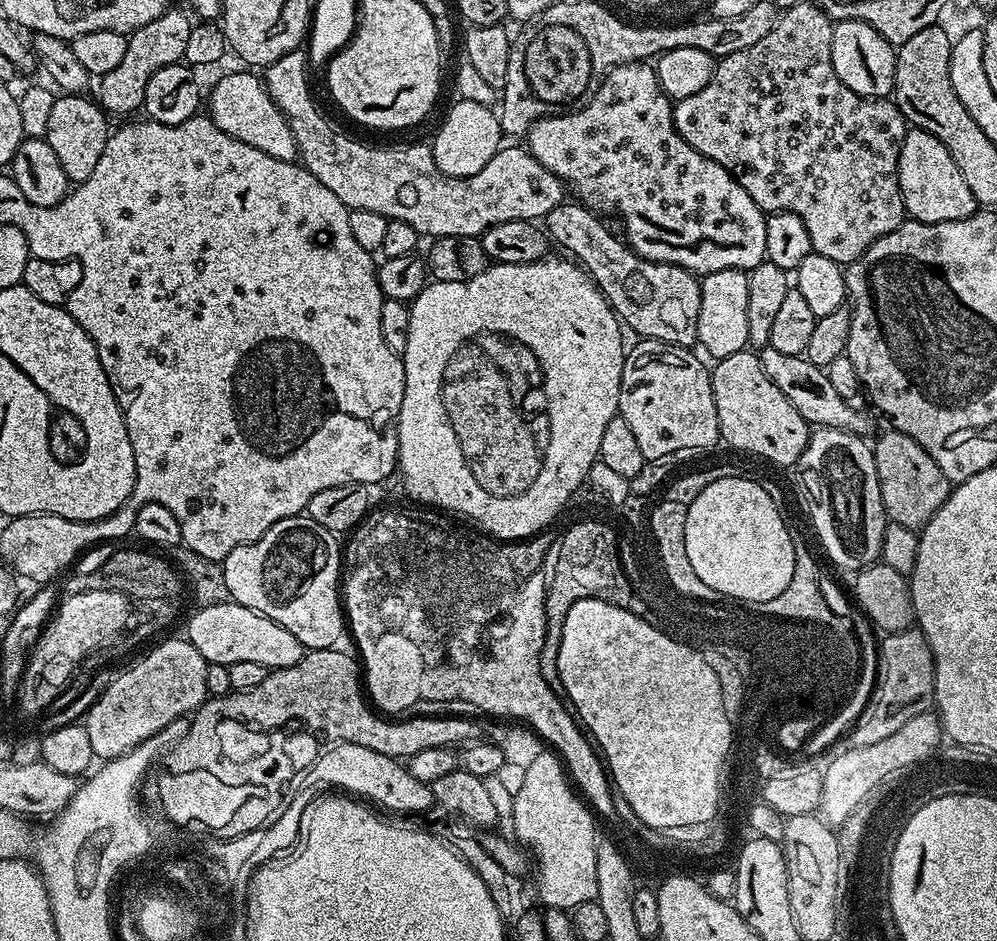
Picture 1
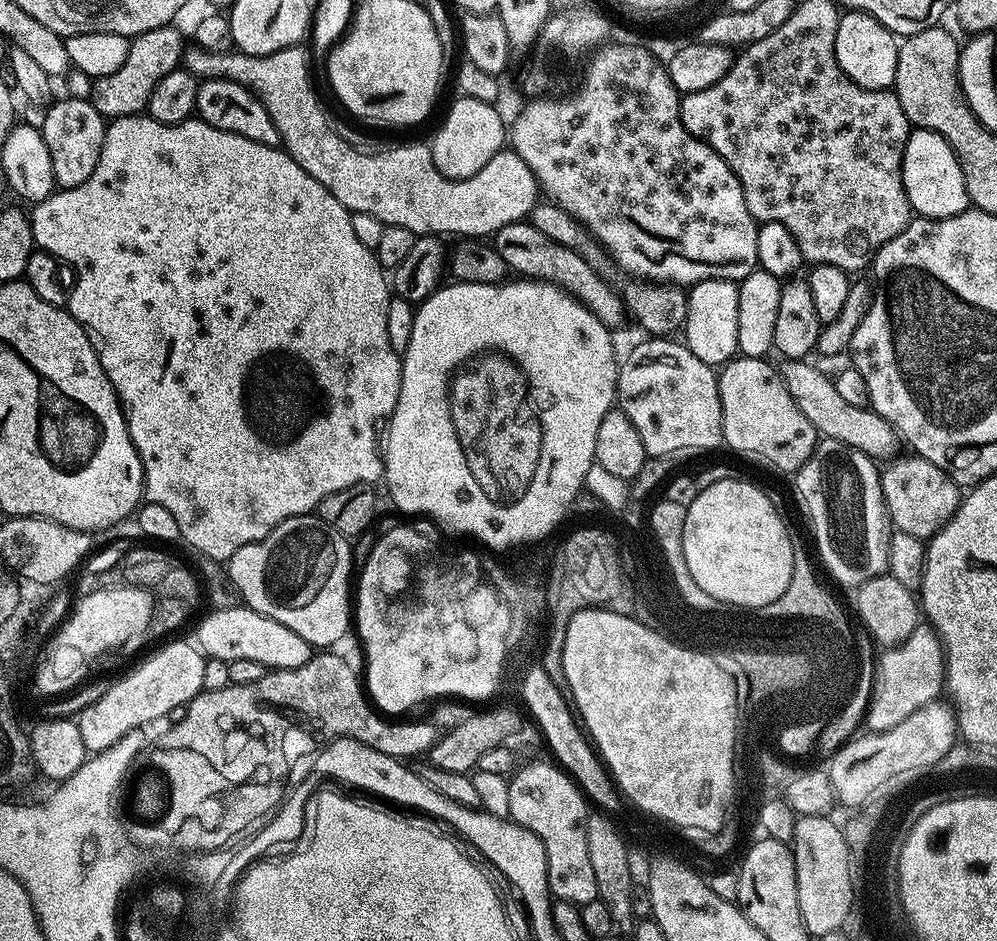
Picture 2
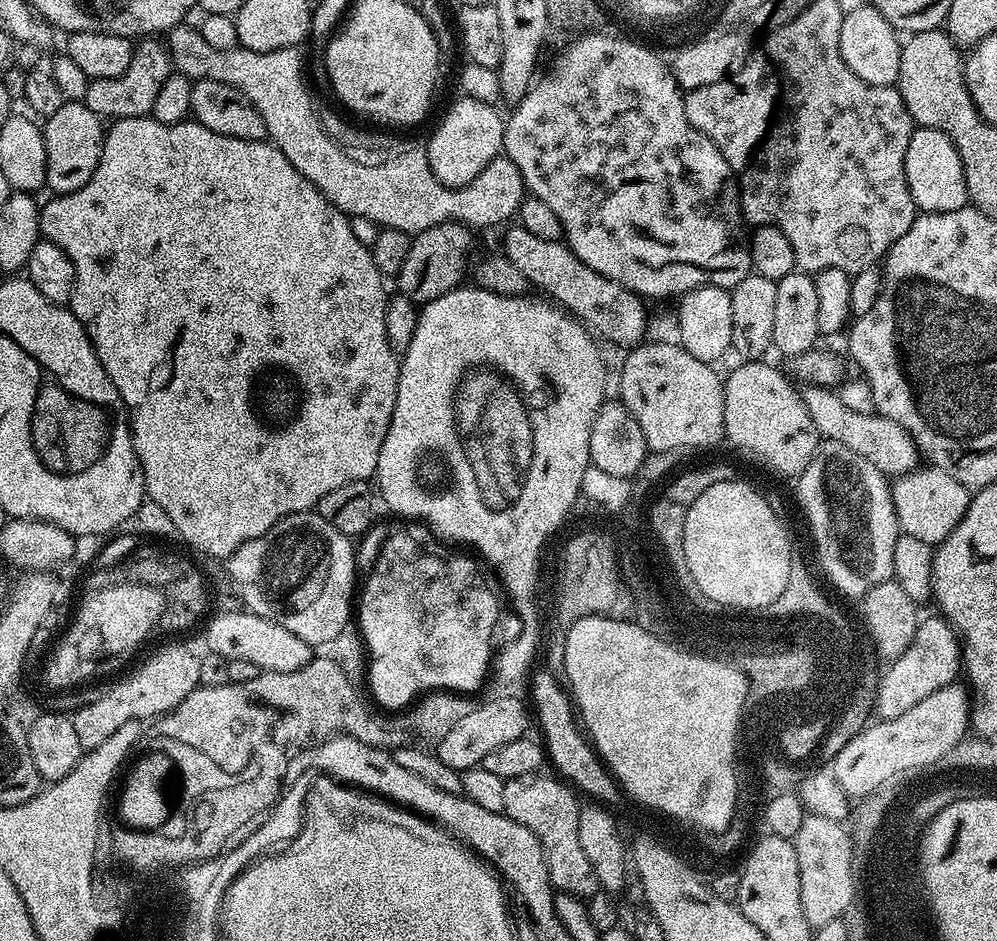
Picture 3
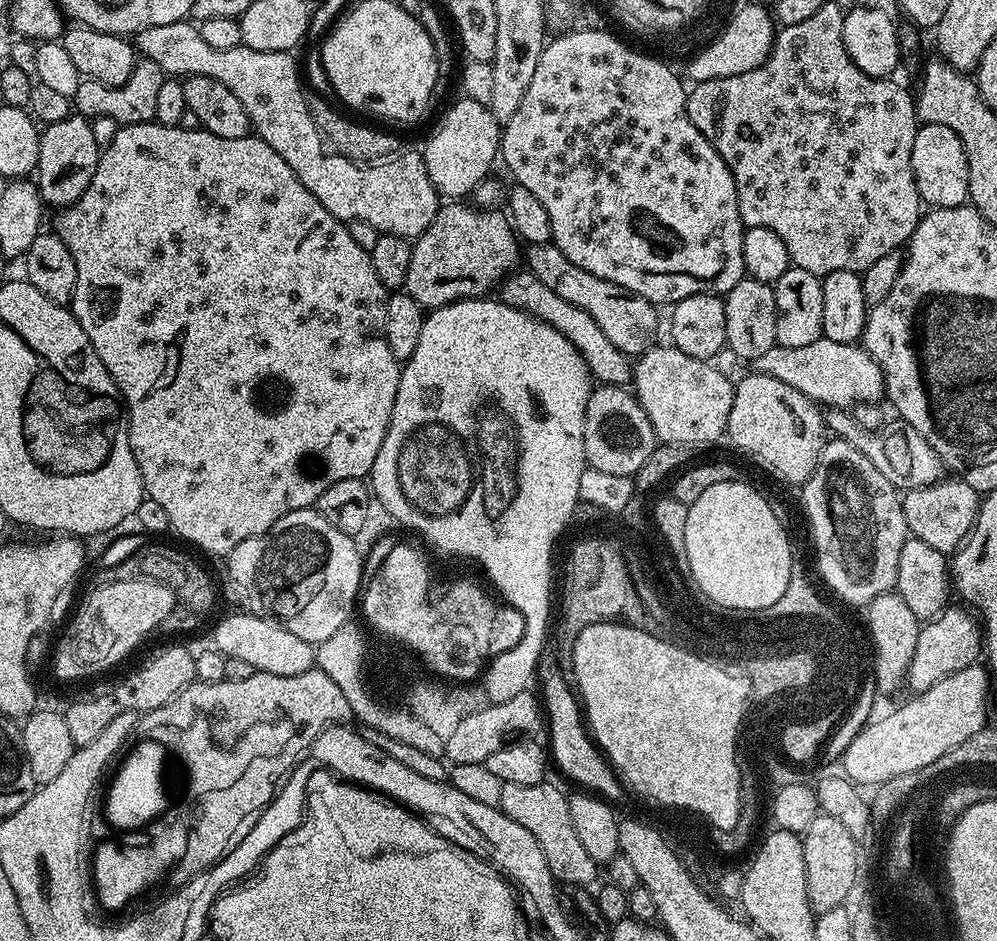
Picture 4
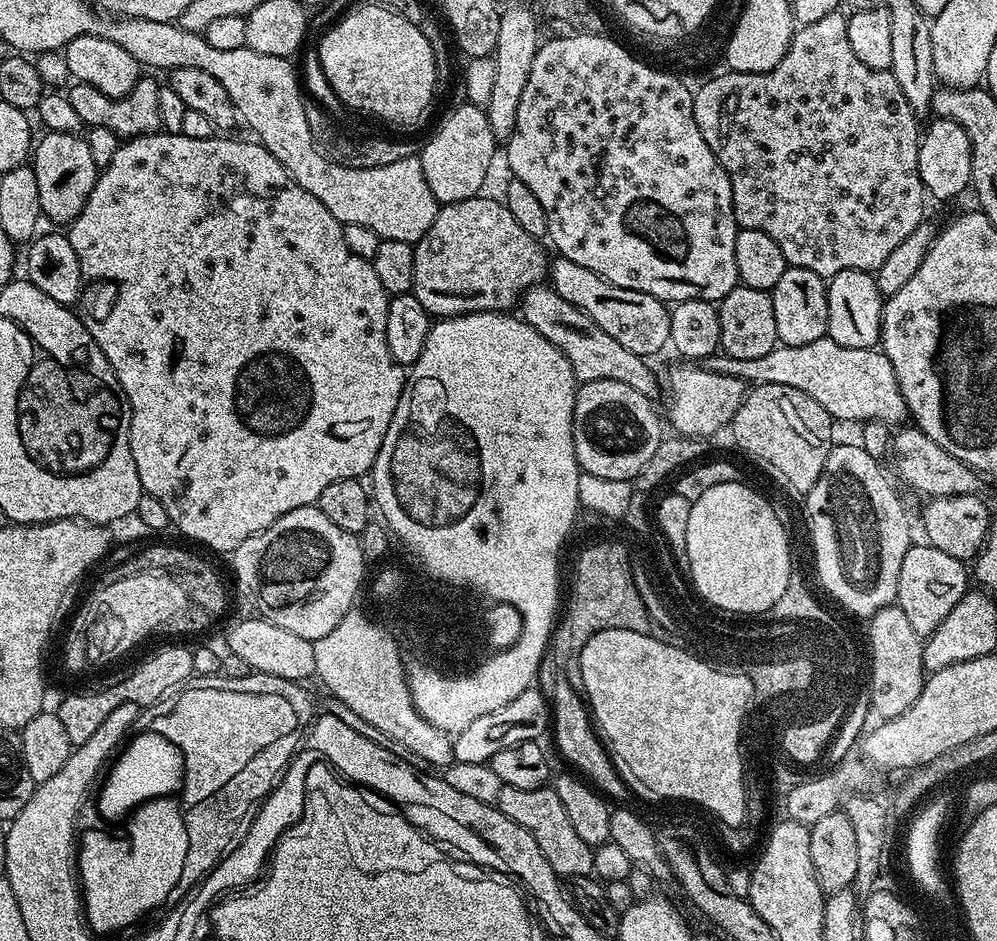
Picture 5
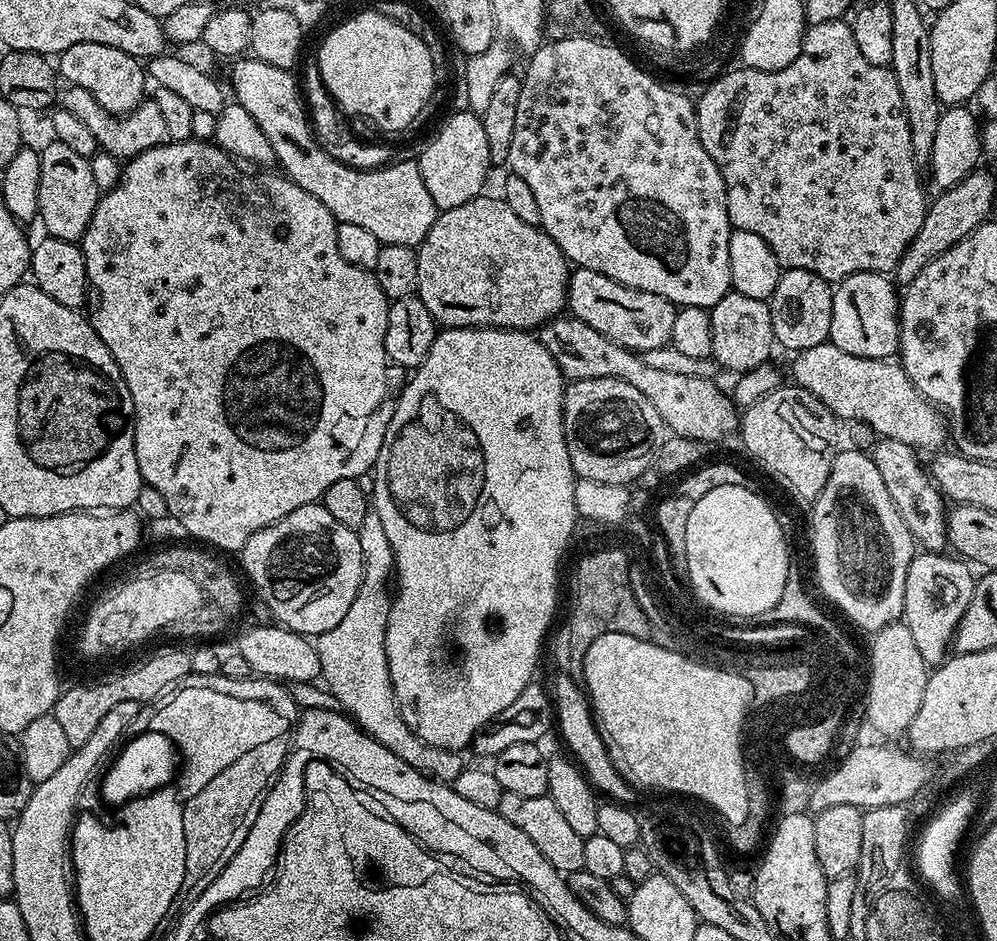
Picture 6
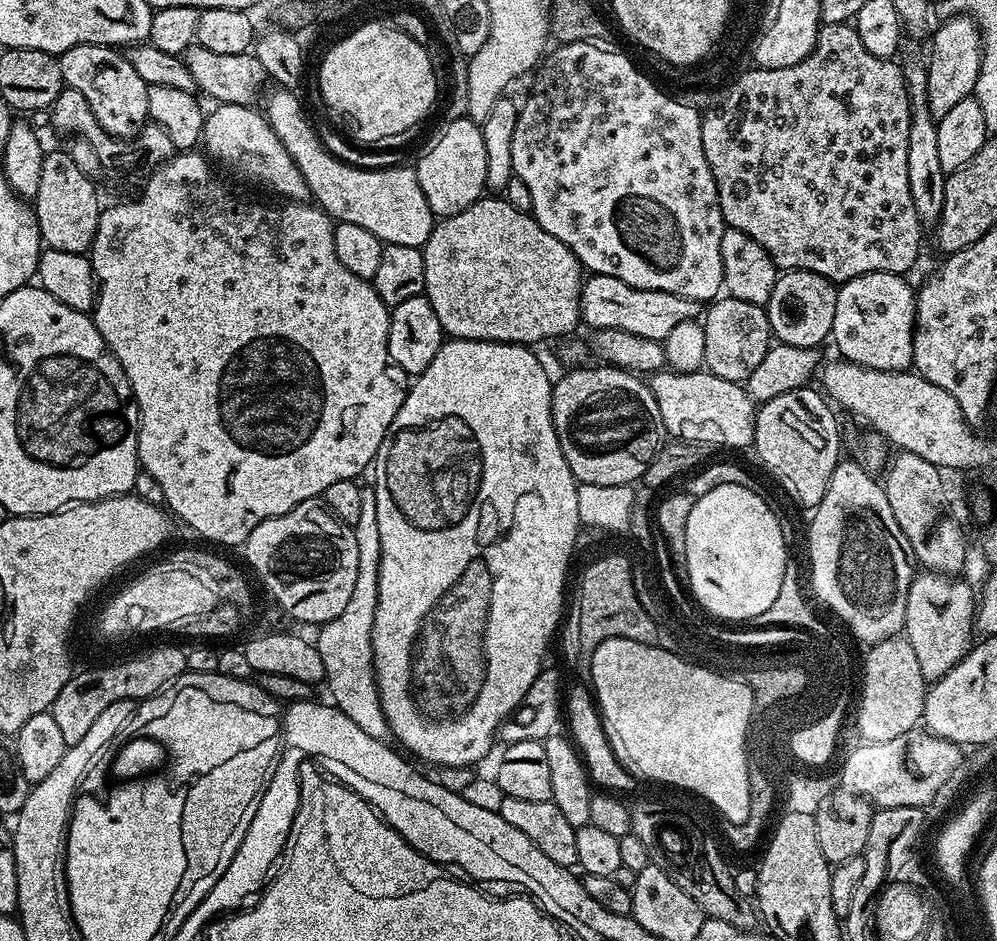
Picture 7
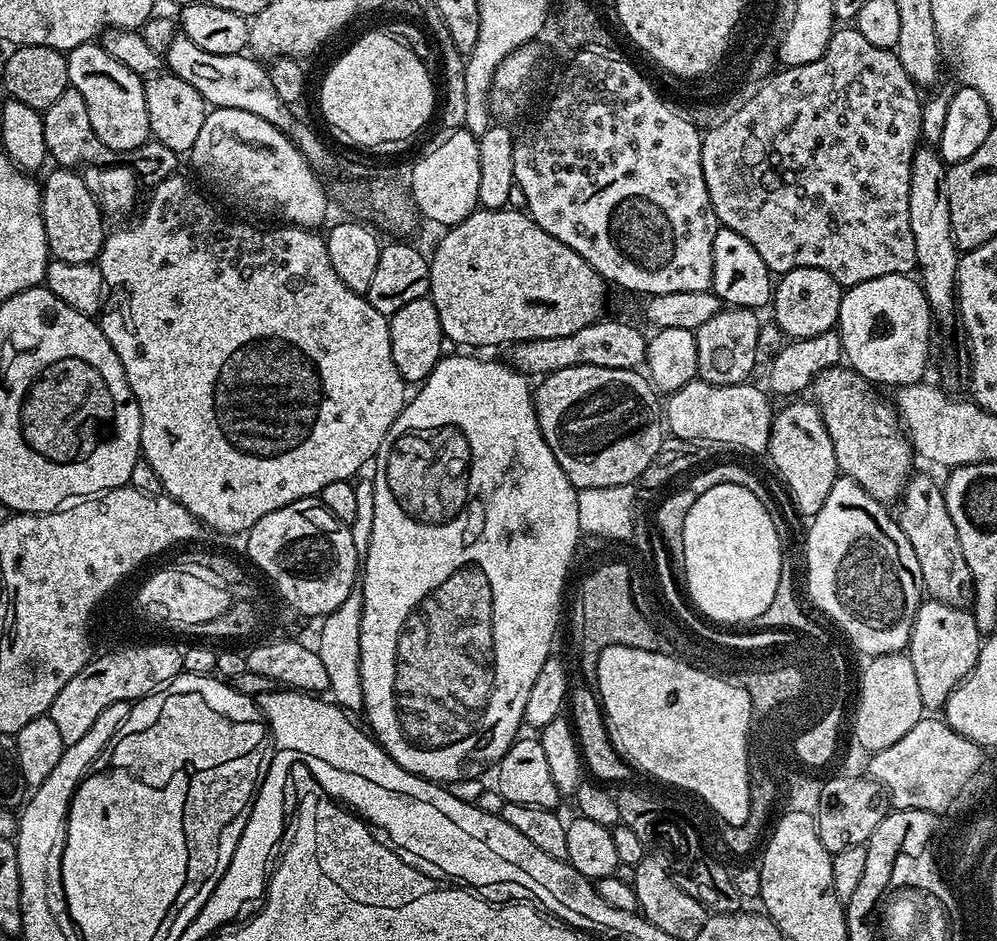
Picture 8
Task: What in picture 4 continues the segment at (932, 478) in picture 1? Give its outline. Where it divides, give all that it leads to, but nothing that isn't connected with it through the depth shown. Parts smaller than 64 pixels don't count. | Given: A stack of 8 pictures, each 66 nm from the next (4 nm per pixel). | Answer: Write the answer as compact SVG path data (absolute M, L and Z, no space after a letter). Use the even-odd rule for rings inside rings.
M945 478L930 486L905 491L902 503L909 533L915 539L934 546L934 550L951 554L964 543L965 536L974 526L981 499L981 493L959 478Z

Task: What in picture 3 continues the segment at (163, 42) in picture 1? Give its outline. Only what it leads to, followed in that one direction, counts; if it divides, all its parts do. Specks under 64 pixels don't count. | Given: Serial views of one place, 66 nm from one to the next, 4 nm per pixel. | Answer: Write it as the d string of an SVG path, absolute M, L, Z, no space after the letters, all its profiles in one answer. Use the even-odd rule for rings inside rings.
M144 38L135 45L130 66L126 66L122 75L101 80L89 79L82 103L94 110L96 116L112 116L113 121L149 115L154 106L154 98L158 98L162 82L166 82L166 78L174 74L172 57L168 55L165 45L156 40L159 39Z

